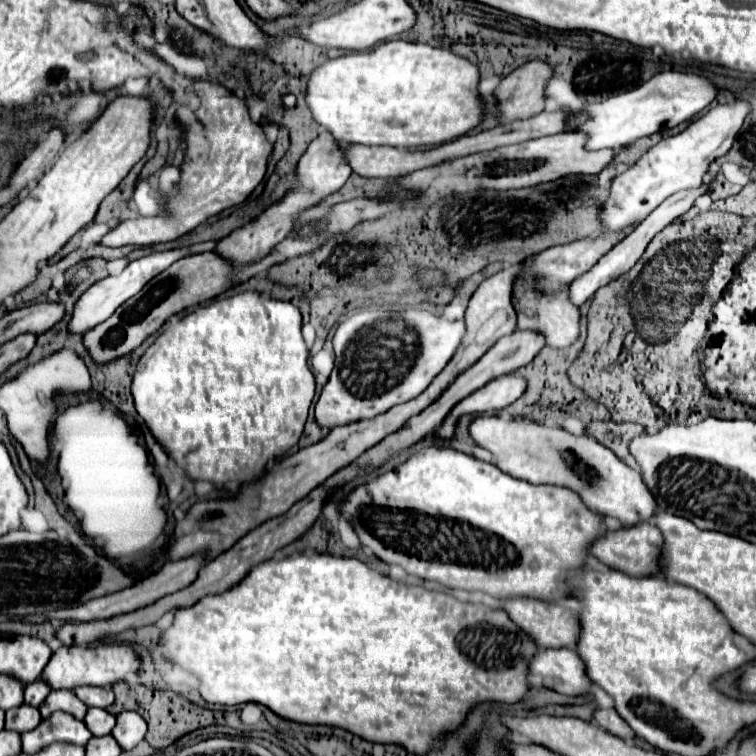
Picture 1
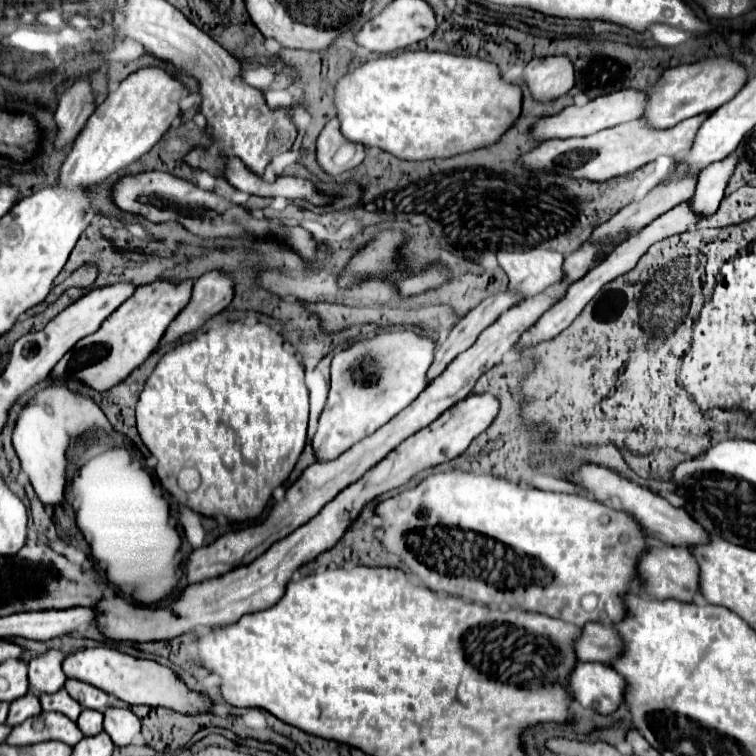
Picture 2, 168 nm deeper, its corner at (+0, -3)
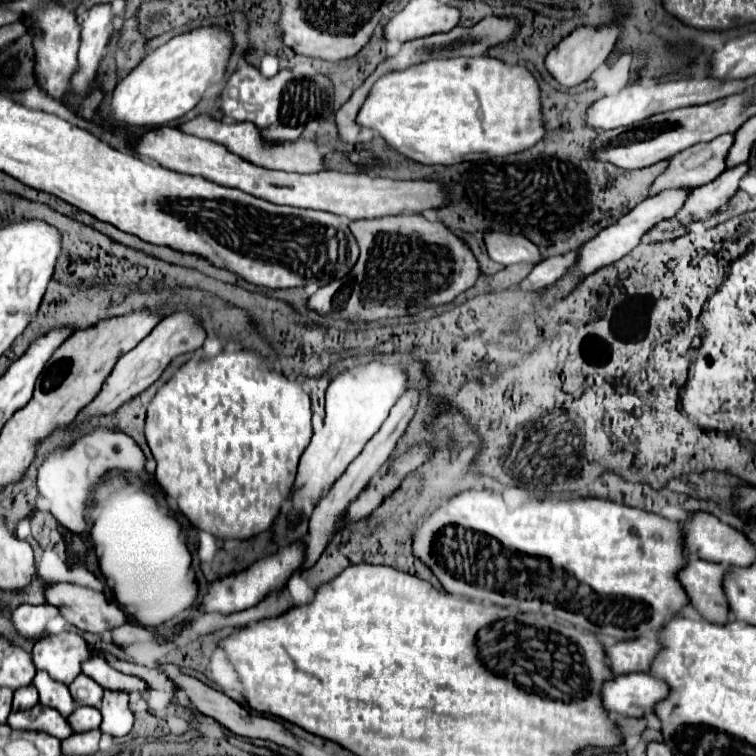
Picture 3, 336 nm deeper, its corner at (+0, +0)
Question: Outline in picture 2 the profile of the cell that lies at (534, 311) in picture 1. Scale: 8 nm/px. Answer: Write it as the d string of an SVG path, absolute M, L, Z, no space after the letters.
M540 247L522 253L500 251L498 263L510 279L508 291L518 295L516 305L564 281L564 257L558 251Z

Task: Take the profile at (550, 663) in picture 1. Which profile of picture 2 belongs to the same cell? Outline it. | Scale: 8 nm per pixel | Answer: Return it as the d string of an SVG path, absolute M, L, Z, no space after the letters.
M578 661L566 679L566 691L584 709L608 715L622 701L624 679L610 665Z

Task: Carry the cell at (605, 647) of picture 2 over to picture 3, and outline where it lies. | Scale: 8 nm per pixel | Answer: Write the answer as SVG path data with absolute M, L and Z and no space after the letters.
M642 636L636 640L620 642L612 648L606 648L608 662L612 666L612 672L616 676L628 674L628 672L648 672L652 664L652 656L656 654L656 648L660 640L654 636Z

